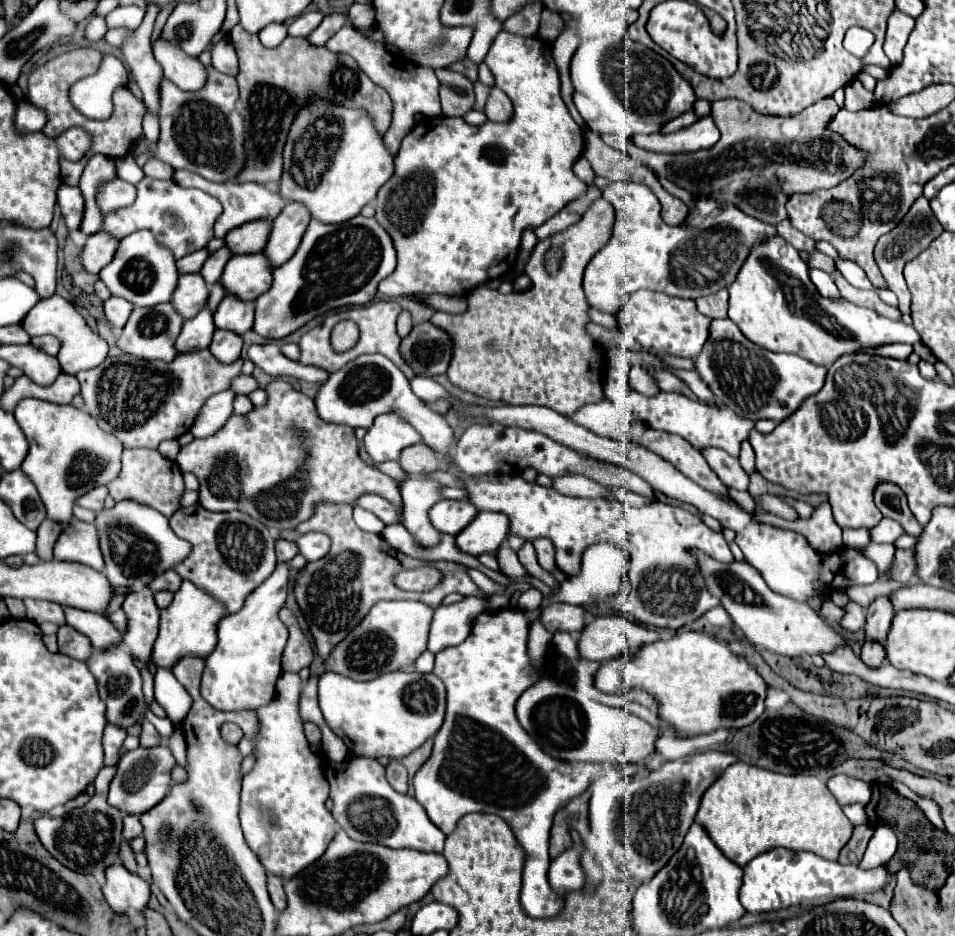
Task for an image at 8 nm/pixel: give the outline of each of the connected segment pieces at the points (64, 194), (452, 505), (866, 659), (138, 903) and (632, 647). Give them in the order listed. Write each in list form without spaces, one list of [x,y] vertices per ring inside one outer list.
[[[61,183],[57,191],[57,205],[61,207],[61,215],[71,231],[79,229],[81,217],[83,217],[83,195],[79,187],[71,187],[67,183]]]
[[[443,499],[431,507],[429,521],[439,533],[457,535],[463,527],[467,527],[471,523],[471,519],[475,515],[477,513],[475,513],[475,507],[471,507],[471,503]]]
[[[865,641],[863,649],[861,649],[861,661],[863,661],[867,667],[877,669],[879,663],[885,661],[883,645],[881,645],[881,643],[869,643],[869,641]]]
[[[121,863],[107,867],[107,883],[103,895],[115,913],[125,913],[129,907],[143,911],[149,901],[149,881],[137,873],[131,873]]]
[[[603,615],[583,627],[577,649],[583,659],[607,661],[627,653],[633,655],[639,647],[653,643],[657,637],[657,631],[637,625],[623,615]]]

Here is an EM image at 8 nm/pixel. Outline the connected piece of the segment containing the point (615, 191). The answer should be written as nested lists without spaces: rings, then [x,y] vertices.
[[[611,183],[603,189],[603,197],[615,207],[617,221],[609,243],[585,269],[583,291],[593,309],[609,315],[617,315],[639,289],[661,291],[683,299],[711,295],[735,279],[747,251],[759,239],[775,233],[775,227],[707,197],[695,201],[697,209],[689,213],[683,225],[671,227],[661,219],[657,197],[641,183]]]

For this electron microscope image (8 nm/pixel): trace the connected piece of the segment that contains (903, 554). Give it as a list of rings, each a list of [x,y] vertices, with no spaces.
[[[897,549],[895,557],[893,557],[893,565],[887,573],[889,579],[893,579],[897,583],[907,583],[913,577],[913,571],[915,571],[915,559],[911,555],[911,549],[907,549],[907,551]]]

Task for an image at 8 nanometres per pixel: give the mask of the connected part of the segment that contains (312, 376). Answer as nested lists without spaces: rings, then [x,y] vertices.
[[[263,343],[263,345],[251,345],[249,351],[247,351],[249,359],[261,367],[265,373],[273,375],[273,377],[281,377],[281,375],[287,375],[287,377],[295,377],[299,381],[307,381],[307,383],[325,383],[325,379],[329,377],[327,371],[319,369],[319,367],[307,367],[307,365],[301,365],[297,361],[291,361],[287,359],[279,345],[275,343]]]

